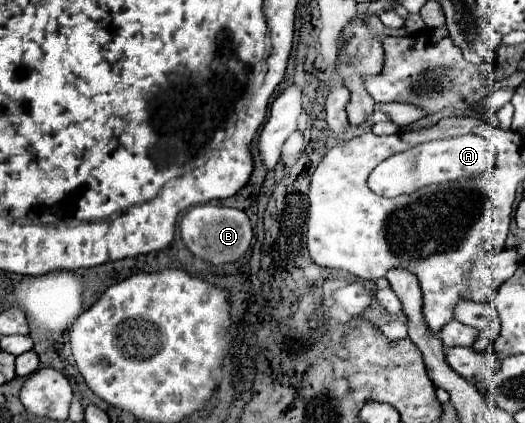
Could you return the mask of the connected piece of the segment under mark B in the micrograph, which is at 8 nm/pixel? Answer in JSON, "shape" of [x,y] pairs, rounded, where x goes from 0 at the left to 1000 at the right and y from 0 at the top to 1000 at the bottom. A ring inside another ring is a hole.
{"shape":[[[379,482],[368,487],[345,520],[345,563],[352,582],[375,605],[402,624],[429,624],[455,615],[478,582],[482,544],[474,511],[463,496],[432,492],[432,487],[406,487],[406,482]]]}

